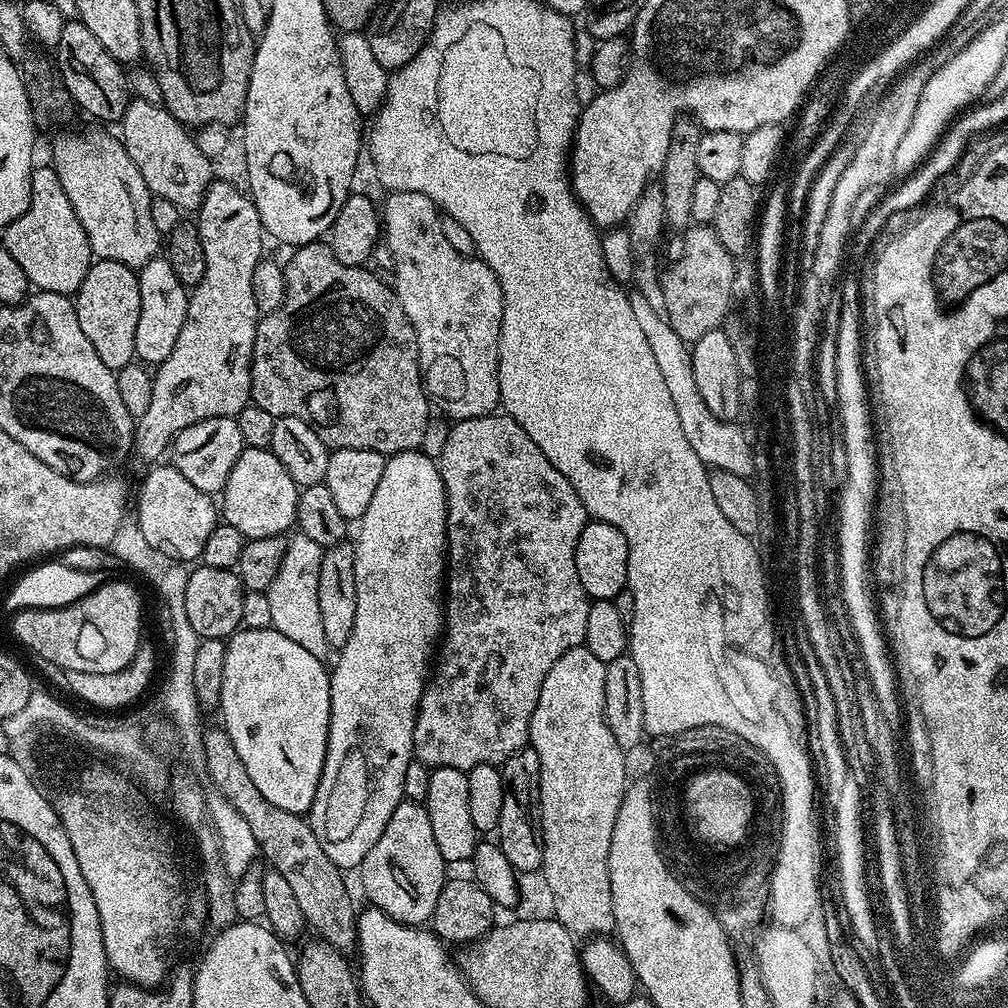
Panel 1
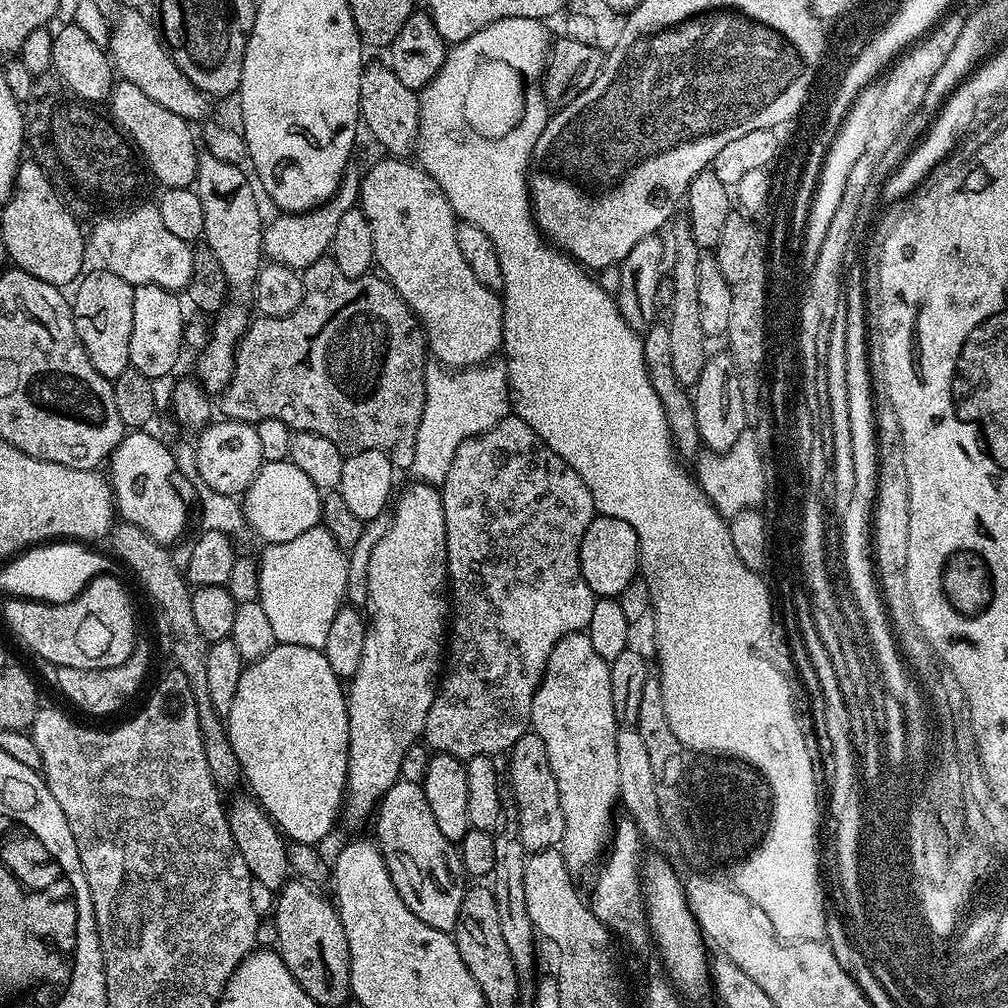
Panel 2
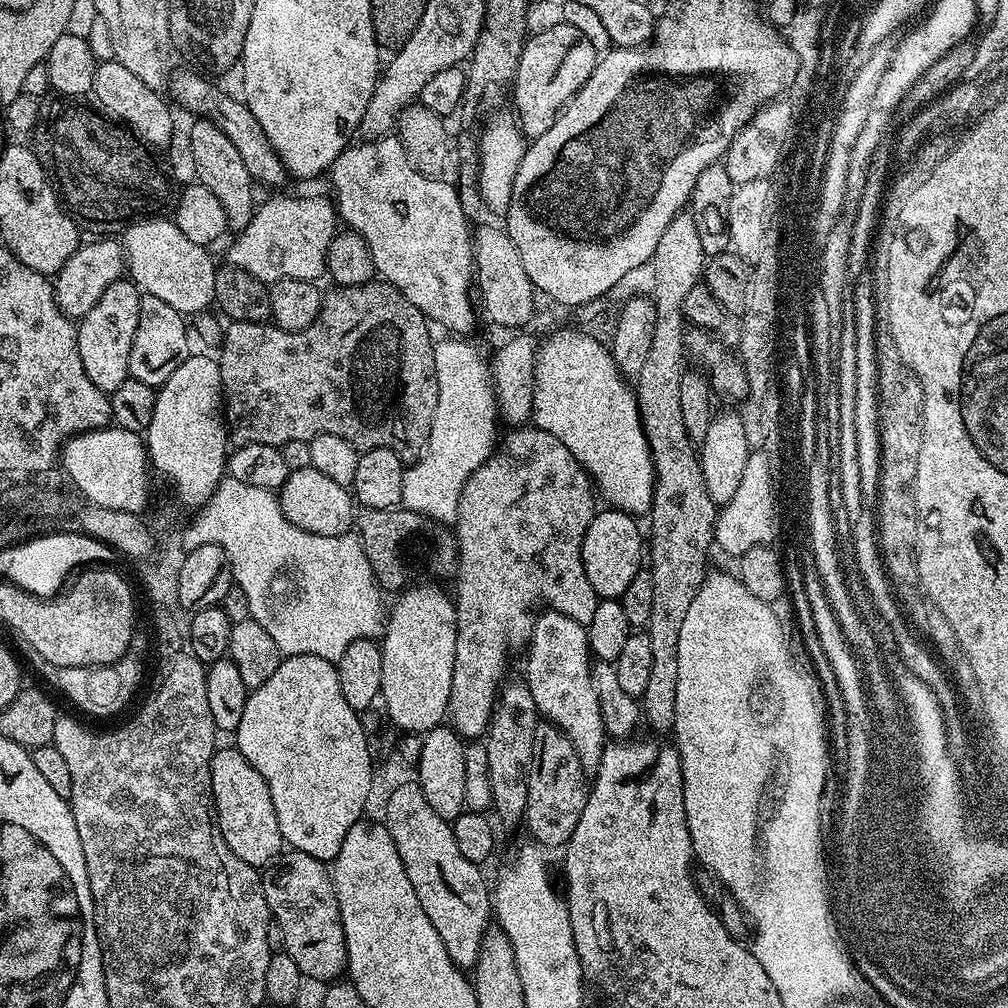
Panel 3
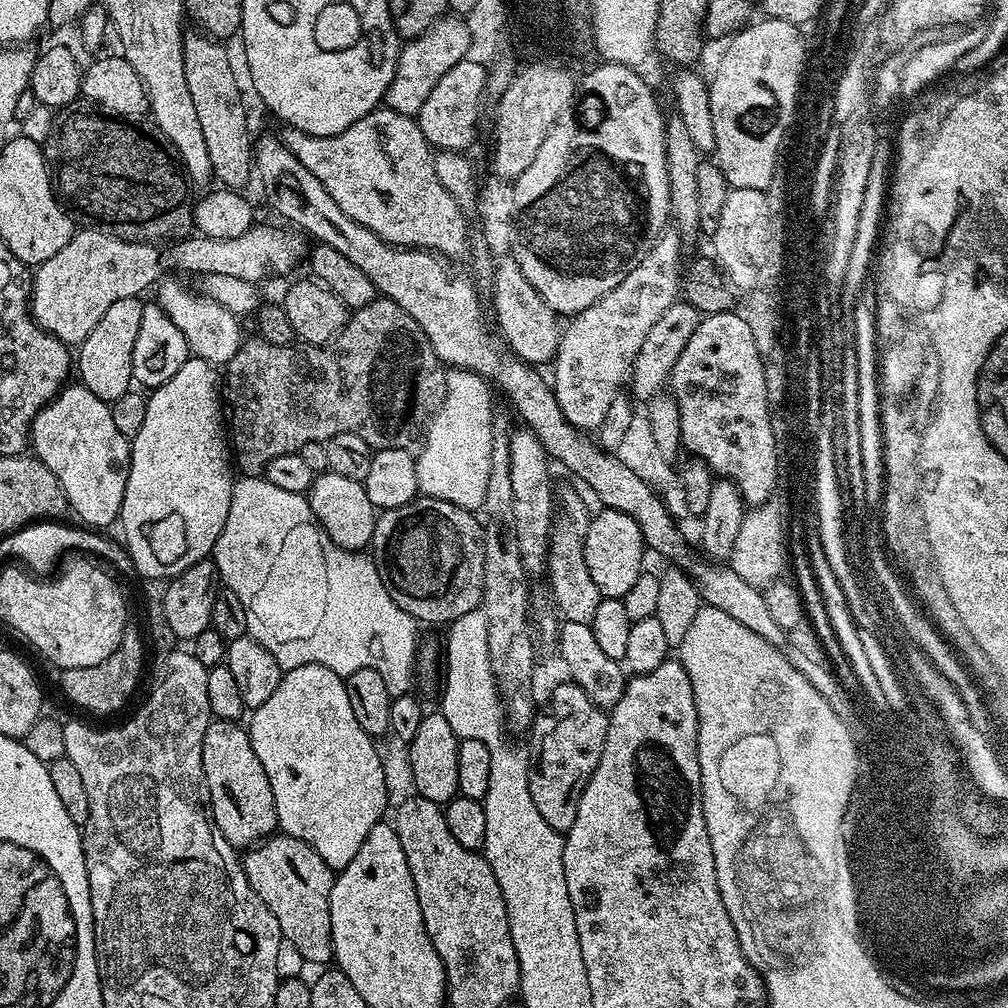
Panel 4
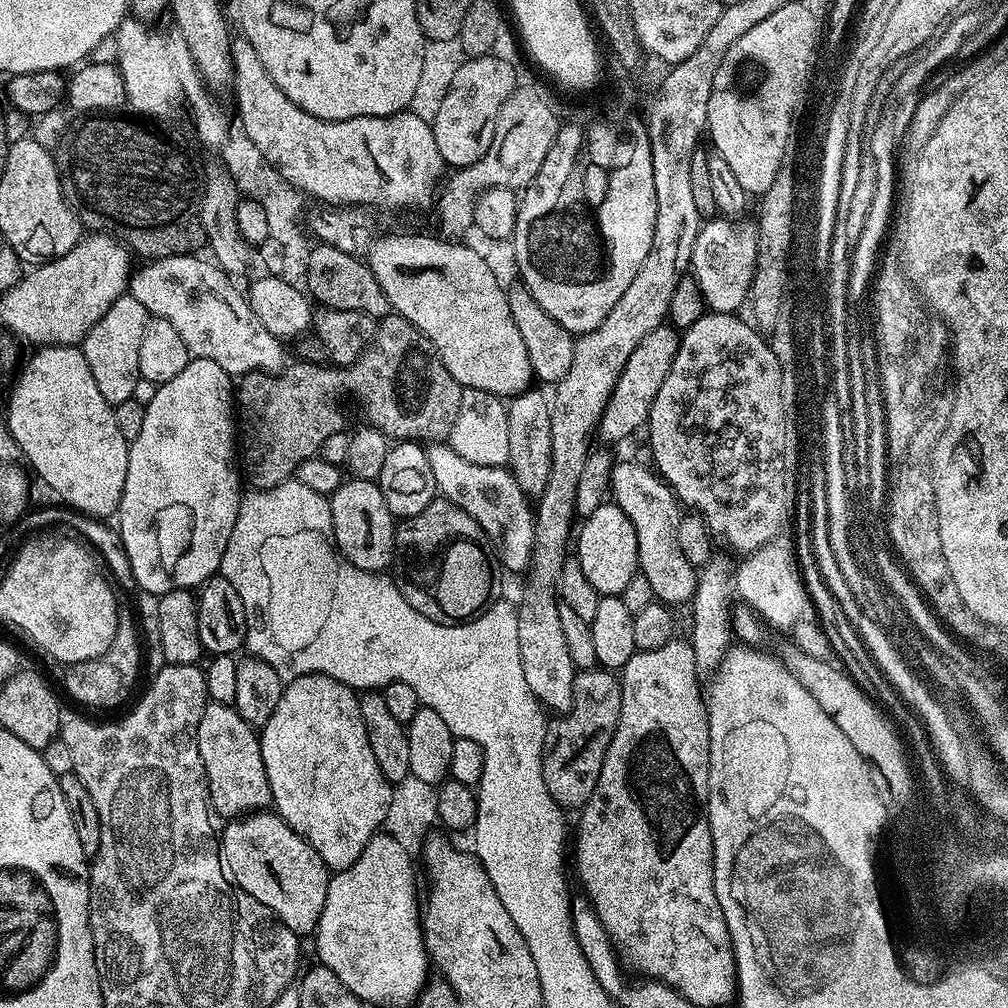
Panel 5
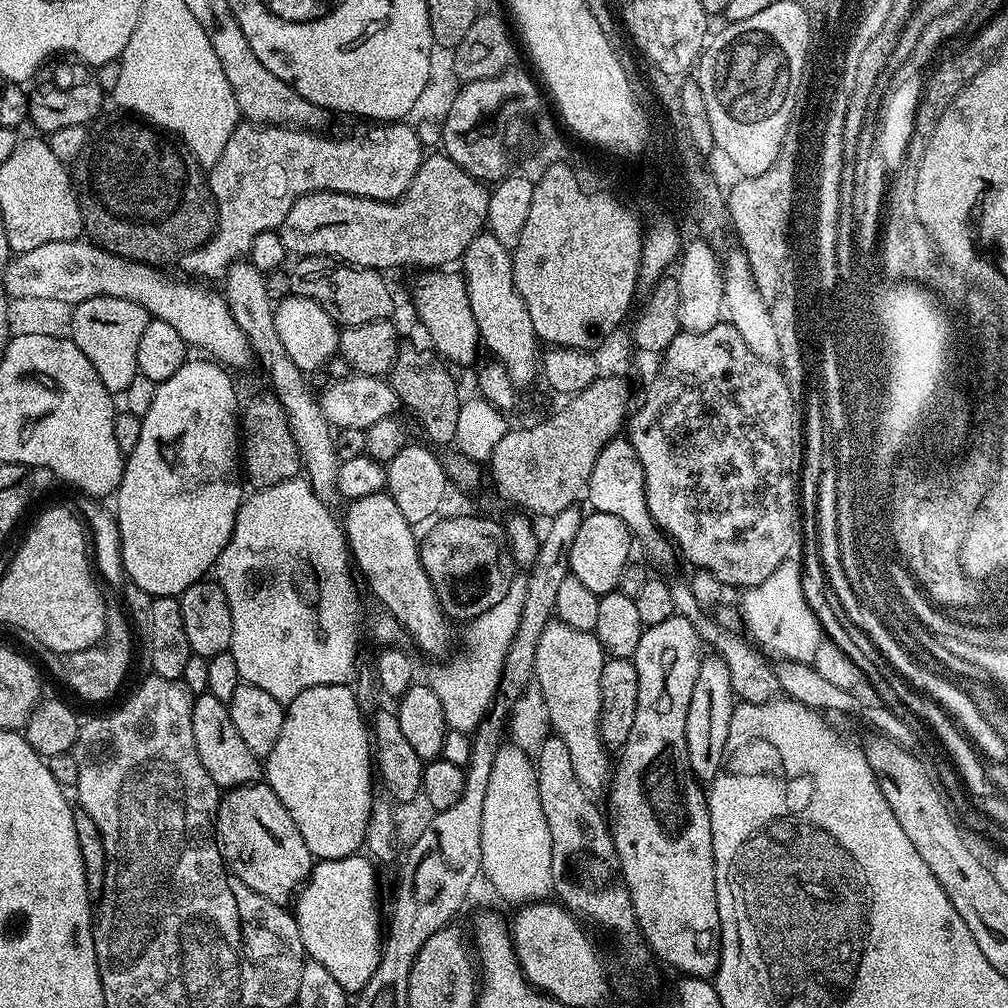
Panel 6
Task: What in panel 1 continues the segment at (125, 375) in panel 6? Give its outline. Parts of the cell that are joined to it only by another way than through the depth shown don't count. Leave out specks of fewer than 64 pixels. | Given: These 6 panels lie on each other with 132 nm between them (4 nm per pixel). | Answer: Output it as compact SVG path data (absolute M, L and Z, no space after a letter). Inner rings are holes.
M97 259L88 268L82 286L74 293L78 322L90 338L90 346L106 366L118 370L136 360L134 334L138 334L140 309L140 278L137 269L122 262Z

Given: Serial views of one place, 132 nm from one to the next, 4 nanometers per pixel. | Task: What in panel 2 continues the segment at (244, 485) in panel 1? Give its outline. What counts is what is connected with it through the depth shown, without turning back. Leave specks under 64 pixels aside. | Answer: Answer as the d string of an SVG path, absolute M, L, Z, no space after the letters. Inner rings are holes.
M266 460L244 491L242 507L245 525L253 528L265 545L290 542L290 538L298 538L321 523L322 492L292 460Z

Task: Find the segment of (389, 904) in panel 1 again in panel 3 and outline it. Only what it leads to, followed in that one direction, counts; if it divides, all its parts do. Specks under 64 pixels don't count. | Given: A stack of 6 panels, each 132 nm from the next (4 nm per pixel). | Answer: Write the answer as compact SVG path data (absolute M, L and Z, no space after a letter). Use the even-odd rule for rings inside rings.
M415 782L398 786L390 794L382 823L390 830L390 838L398 846L398 858L406 866L406 878L410 878L410 886L414 886L426 918L434 922L434 930L438 930L450 958L461 970L475 969L480 943L494 916L494 896L489 881L487 884L480 873L481 865L458 851L451 823L434 814L426 794Z

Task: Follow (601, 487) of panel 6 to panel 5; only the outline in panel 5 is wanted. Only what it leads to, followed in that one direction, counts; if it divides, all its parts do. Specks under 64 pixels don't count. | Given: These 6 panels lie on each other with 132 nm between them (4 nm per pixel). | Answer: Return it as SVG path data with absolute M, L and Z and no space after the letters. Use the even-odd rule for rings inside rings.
M632 460L613 463L610 496L634 526L638 538L638 571L650 582L653 597L669 606L687 605L696 593L698 572L686 554L682 554L682 542L678 542L682 505L663 479L645 464L635 464Z

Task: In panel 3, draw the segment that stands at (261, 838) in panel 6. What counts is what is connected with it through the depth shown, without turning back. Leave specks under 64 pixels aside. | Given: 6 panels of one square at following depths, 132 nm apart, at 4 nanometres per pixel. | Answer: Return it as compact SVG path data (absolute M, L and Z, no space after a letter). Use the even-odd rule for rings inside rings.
M284 850L263 869L262 879L264 897L268 903L271 919L276 921L285 939L283 951L287 952L290 958L294 958L294 962L298 966L298 970L302 970L302 974L310 974L310 978L318 978L325 982L339 981L345 975L348 967L348 951L336 897L336 887L332 885L332 873L329 865L305 852Z

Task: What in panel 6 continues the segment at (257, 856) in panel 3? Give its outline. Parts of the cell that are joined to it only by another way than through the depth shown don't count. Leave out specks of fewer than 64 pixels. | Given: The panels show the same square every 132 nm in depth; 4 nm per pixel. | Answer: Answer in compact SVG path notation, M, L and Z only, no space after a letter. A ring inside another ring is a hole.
M207 694L197 695L192 701L192 721L198 758L202 758L202 766L206 766L206 774L214 778L217 788L241 788L244 784L254 784L261 779L261 757L256 756L254 750L246 746L246 738L238 734L238 726L234 726L225 701Z

